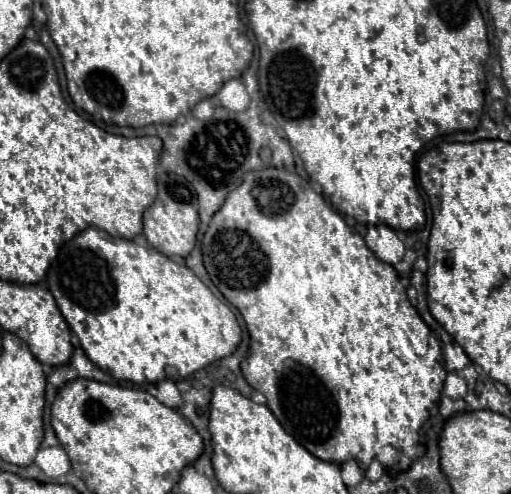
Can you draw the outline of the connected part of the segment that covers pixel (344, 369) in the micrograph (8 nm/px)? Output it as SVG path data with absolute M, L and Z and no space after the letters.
M280 168L248 172L246 180L242 180L242 184L234 192L230 192L226 204L214 214L202 240L202 254L204 254L204 266L212 282L218 286L224 298L238 308L238 312L246 320L246 328L250 332L250 356L242 362L244 378L254 390L266 396L268 408L274 412L282 428L298 444L302 444L312 456L324 462L332 462L336 466L348 460L356 460L358 466L366 470L372 460L378 460L386 472L390 472L392 462L400 462L400 470L408 470L410 464L426 452L426 446L420 442L418 432L424 426L424 422L428 422L430 410L438 404L442 394L440 390L448 374L444 368L442 346L432 336L430 328L424 324L416 308L410 304L406 296L406 288L402 286L394 266L376 258L374 252L366 246L364 238L352 226L348 226L342 220L342 216L334 208L330 208L324 196L320 196L304 178Z

